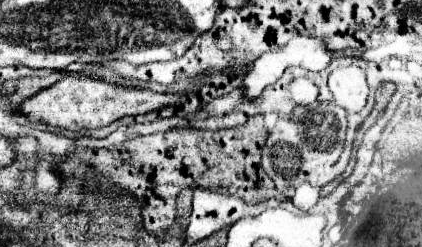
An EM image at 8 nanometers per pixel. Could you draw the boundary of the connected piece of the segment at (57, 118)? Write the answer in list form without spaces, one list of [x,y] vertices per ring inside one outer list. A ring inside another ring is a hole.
[[[64,76],[54,86],[38,92],[36,96],[22,102],[18,108],[20,114],[28,116],[34,122],[44,122],[60,130],[92,130],[112,124],[124,116],[138,116],[152,110],[160,110],[164,106],[172,106],[180,102],[182,96],[176,94],[158,94],[150,90],[134,90],[134,88],[120,88],[106,82],[96,82],[88,76]]]

